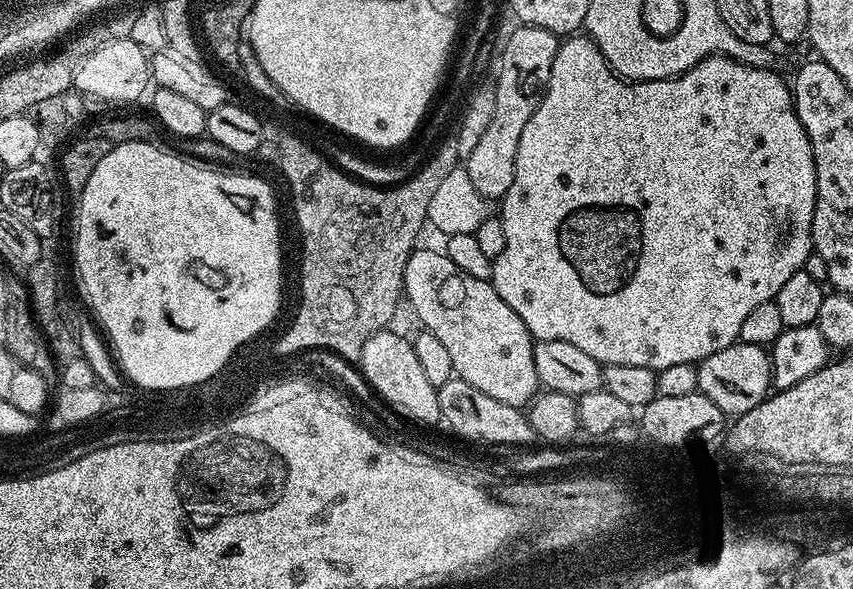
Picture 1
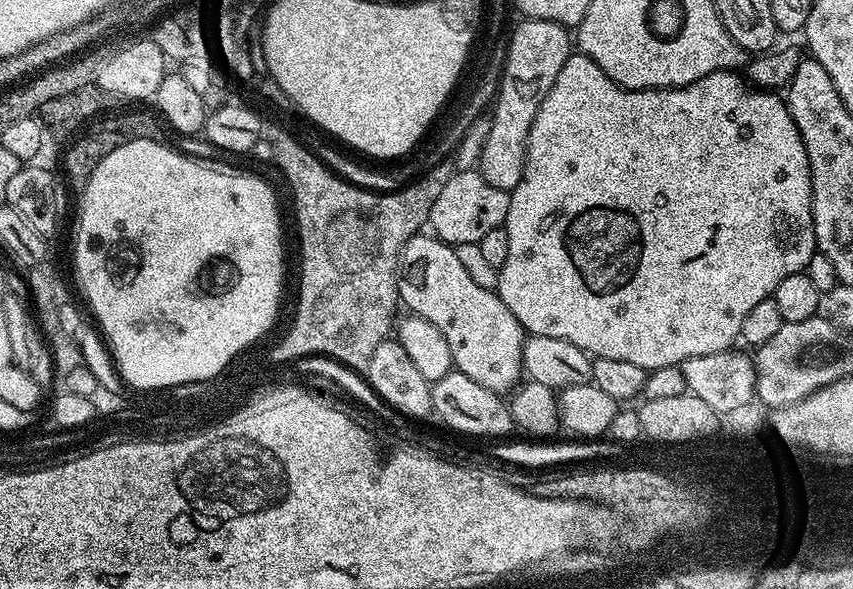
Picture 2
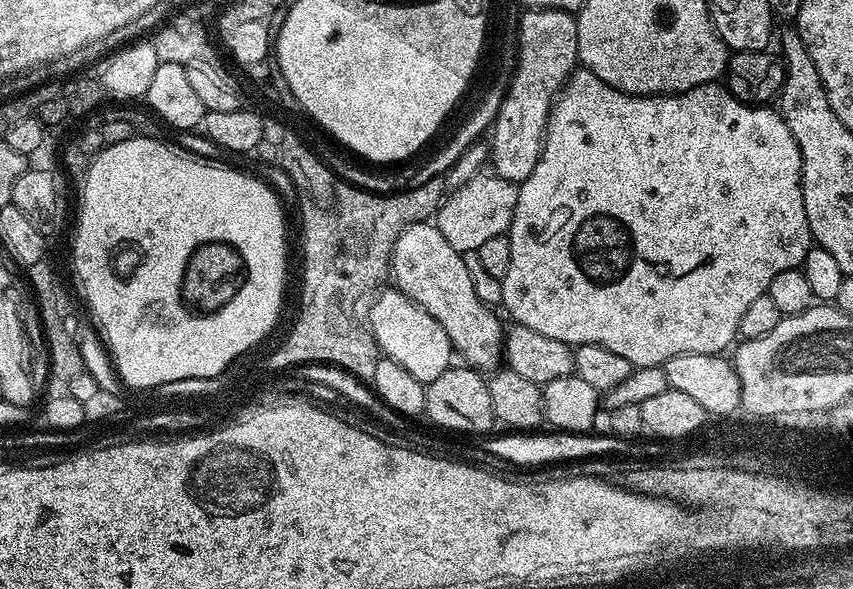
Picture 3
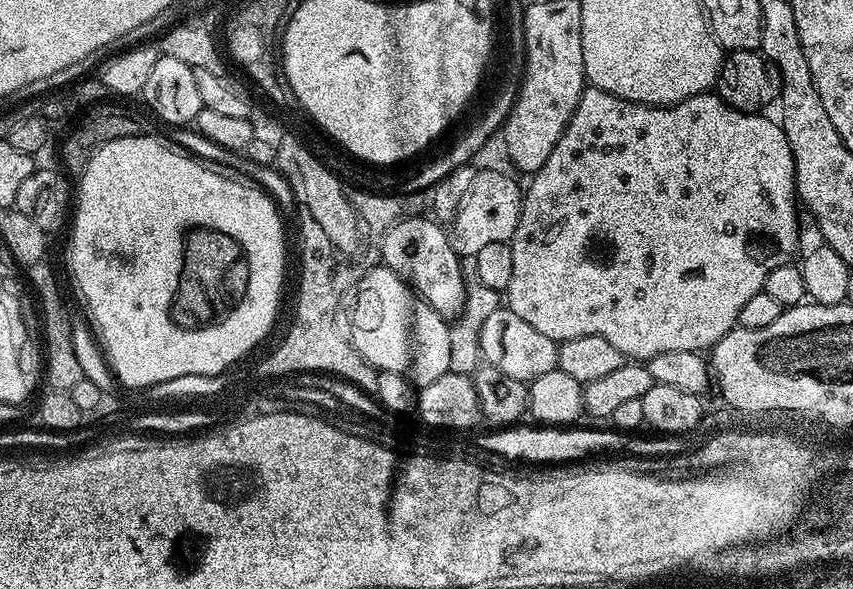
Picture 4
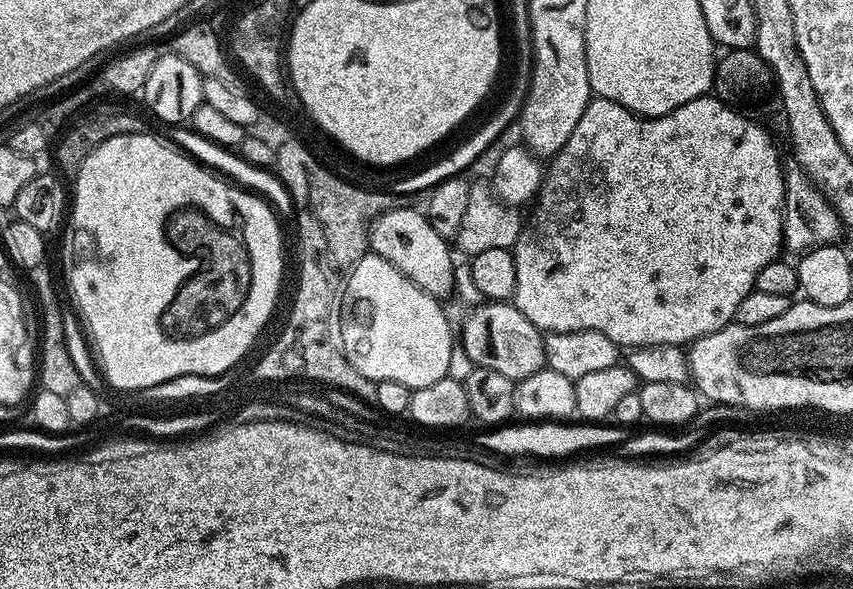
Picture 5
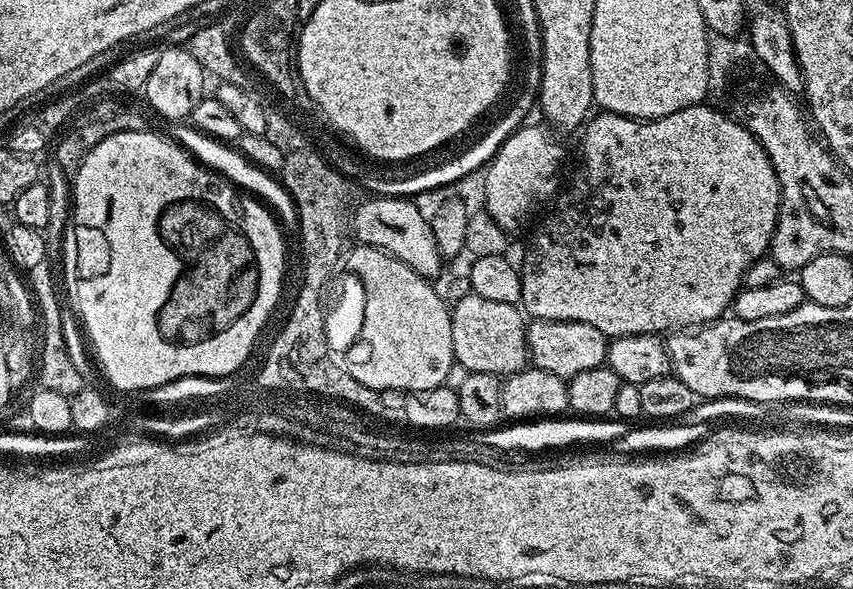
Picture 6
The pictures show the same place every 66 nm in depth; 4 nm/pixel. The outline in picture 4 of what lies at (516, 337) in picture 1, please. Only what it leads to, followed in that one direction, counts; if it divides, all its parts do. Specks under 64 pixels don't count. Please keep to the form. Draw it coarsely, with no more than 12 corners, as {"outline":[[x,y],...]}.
{"outline":[[435,219],[396,221],[383,267],[439,316],[460,316],[461,257]]}

